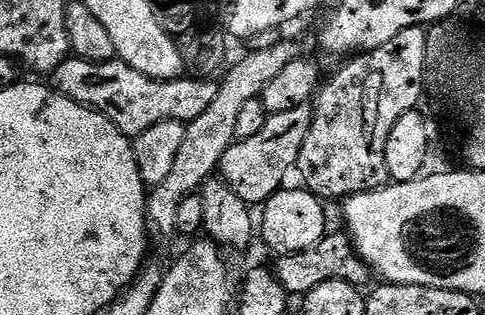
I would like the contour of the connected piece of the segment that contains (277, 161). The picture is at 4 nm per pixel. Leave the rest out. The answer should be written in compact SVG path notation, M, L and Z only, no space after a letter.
M312 105L291 108L291 112L270 114L267 124L263 124L256 136L242 138L223 152L219 167L221 181L228 184L239 200L249 203L250 207L260 207L286 185L285 177L294 173L303 140L307 140L307 132L311 132L312 119Z

